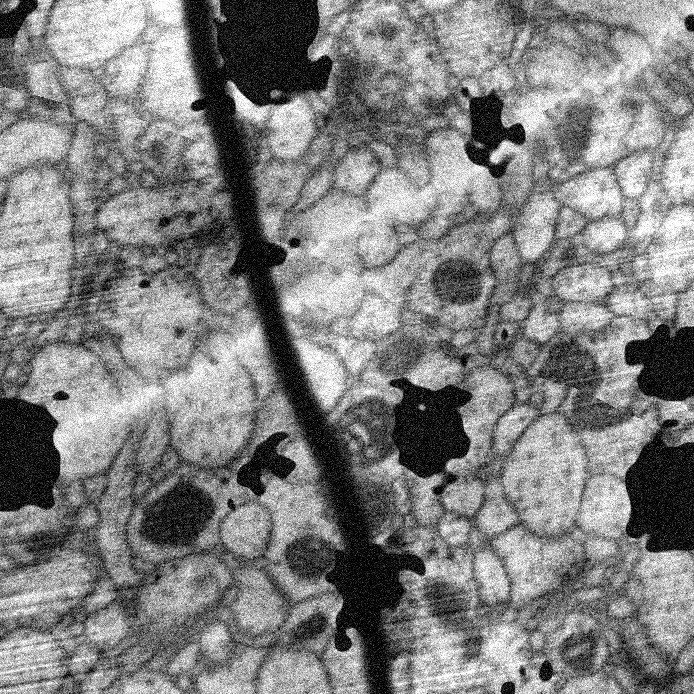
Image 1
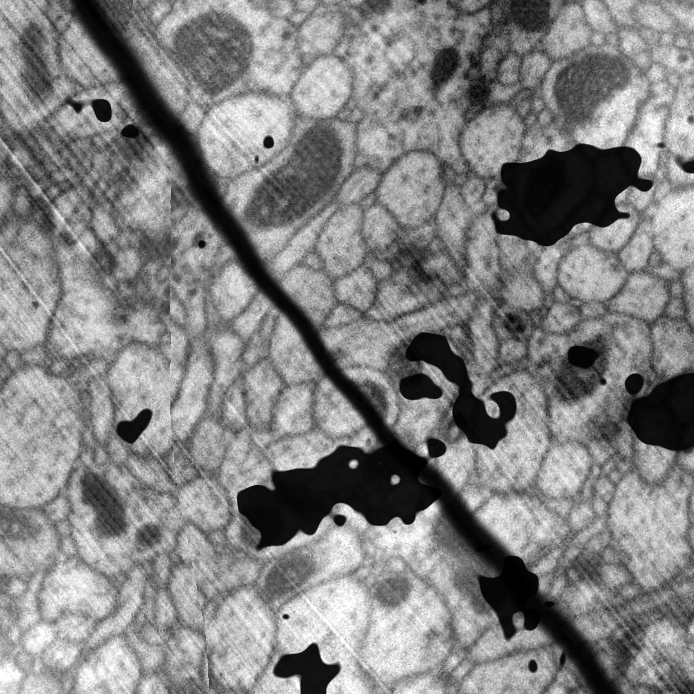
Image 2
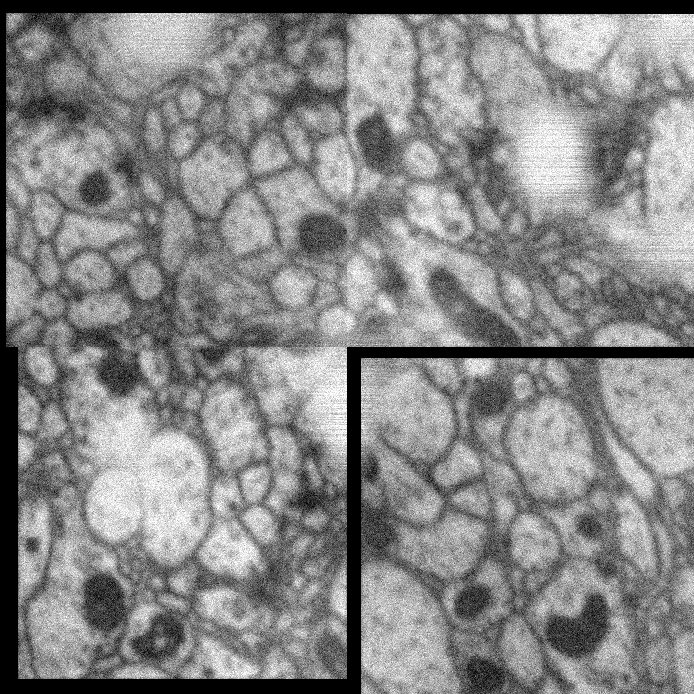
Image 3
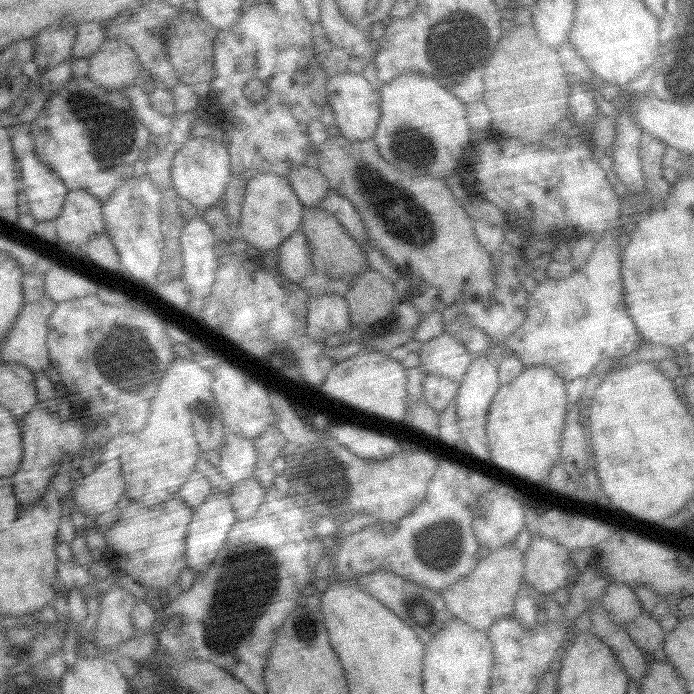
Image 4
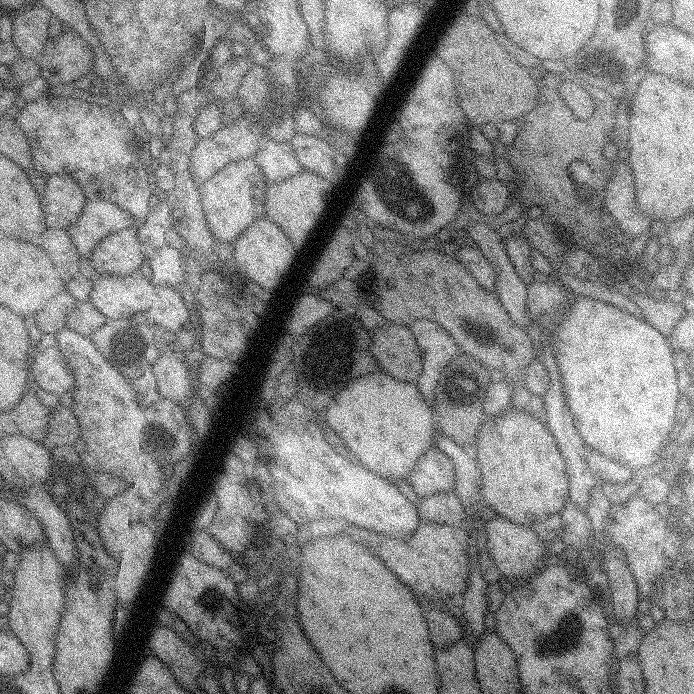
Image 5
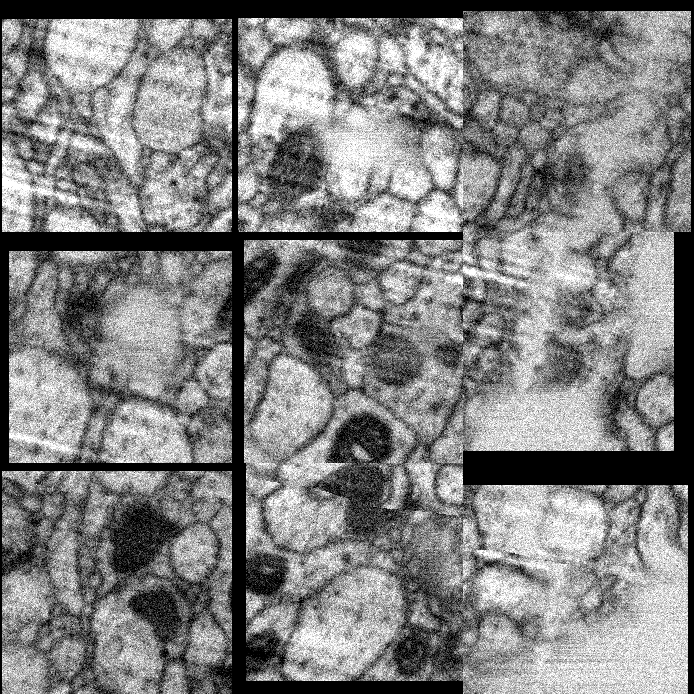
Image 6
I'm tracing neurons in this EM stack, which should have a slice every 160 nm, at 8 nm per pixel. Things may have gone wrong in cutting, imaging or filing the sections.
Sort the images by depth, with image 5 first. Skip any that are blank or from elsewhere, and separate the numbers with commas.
5, 3, 6, 1, 4, 2

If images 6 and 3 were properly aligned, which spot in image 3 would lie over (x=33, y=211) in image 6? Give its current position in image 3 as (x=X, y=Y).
(x=643, y=198)

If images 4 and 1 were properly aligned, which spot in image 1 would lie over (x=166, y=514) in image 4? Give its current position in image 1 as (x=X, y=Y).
(x=529, y=531)

